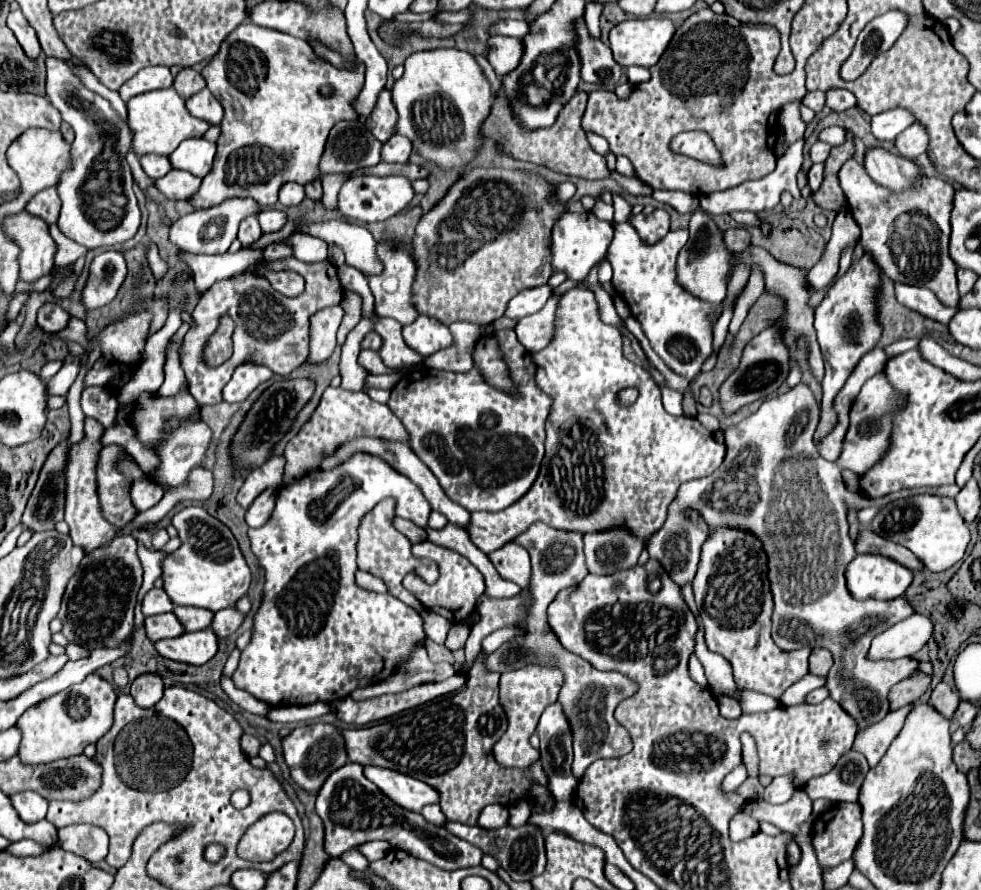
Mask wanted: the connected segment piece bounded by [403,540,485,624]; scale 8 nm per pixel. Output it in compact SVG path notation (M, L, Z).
M427 540L427 542L421 542L421 544L413 544L413 546L411 546L411 552L413 552L413 556L417 556L417 558L431 558L431 560L435 560L435 562L439 564L441 576L439 576L437 584L425 586L425 582L423 582L419 576L407 574L405 580L403 580L403 586L405 586L415 598L419 598L425 608L429 608L429 610L433 610L433 612L439 612L441 616L445 616L445 618L447 618L449 622L453 622L453 624L459 624L459 622L461 622L461 616L469 616L469 612L475 610L477 598L481 596L481 592L485 592L485 582L483 582L483 578L479 576L479 570L477 570L465 556L461 556L459 552L449 550L449 548L443 548L443 546L437 546L437 544L429 542L429 540Z

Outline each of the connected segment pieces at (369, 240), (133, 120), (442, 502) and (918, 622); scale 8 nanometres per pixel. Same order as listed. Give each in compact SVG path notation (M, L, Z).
M329 220L321 224L295 226L293 232L303 232L325 240L327 244L337 244L347 256L347 264L361 270L365 276L377 276L383 272L383 264L377 258L377 242L371 232L363 226Z
M173 88L153 90L141 96L135 96L127 102L129 108L129 126L133 130L133 152L137 156L145 154L161 154L169 156L183 140L187 138L203 138L203 134L211 128L207 120L189 116L185 108L185 98L181 98Z
M363 436L363 438L357 438L357 440L349 440L349 444L341 444L341 448L337 448L337 452L331 452L329 456L323 456L323 460L321 460L321 470L325 470L325 468L333 468L333 466L337 466L337 464L341 464L341 462L345 462L353 452L359 452L359 450L363 450L363 452L369 452L369 454L375 454L375 456L381 456L383 460L387 460L397 472L401 472L401 474L405 474L411 482L415 482L421 490L423 490L423 494L425 494L425 498L429 500L429 504L431 504L431 508L433 510L437 510L437 512L441 512L441 514L445 514L447 516L447 520L449 522L453 522L453 524L457 524L457 526L463 526L463 528L467 528L467 524L469 524L469 512L465 510L465 508L461 508L461 506L457 506L453 500L449 500L447 496L445 496L445 492L443 492L443 488L439 486L439 482L437 482L437 478L433 476L433 472L417 458L417 456L413 456L413 450L405 444L405 442L391 442L391 440L377 440L377 438L371 438L371 436Z
M913 614L877 634L869 648L871 660L895 660L919 652L933 634L933 624L923 614Z

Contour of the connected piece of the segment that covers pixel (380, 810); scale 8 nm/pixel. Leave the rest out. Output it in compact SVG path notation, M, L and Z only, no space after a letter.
M345 764L329 774L317 792L317 814L325 824L325 850L337 858L347 850L355 850L369 840L385 840L393 848L407 850L409 854L437 864L443 870L459 870L479 866L483 852L453 836L445 826L429 824L419 812L409 812L389 800L373 782L363 776L361 764Z

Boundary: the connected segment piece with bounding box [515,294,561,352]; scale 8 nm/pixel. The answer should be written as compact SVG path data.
M561 294L553 296L539 312L517 320L517 326L515 326L517 340L527 348L527 352L539 352L541 348L549 346L549 340L553 338L555 310L559 300L561 300Z

